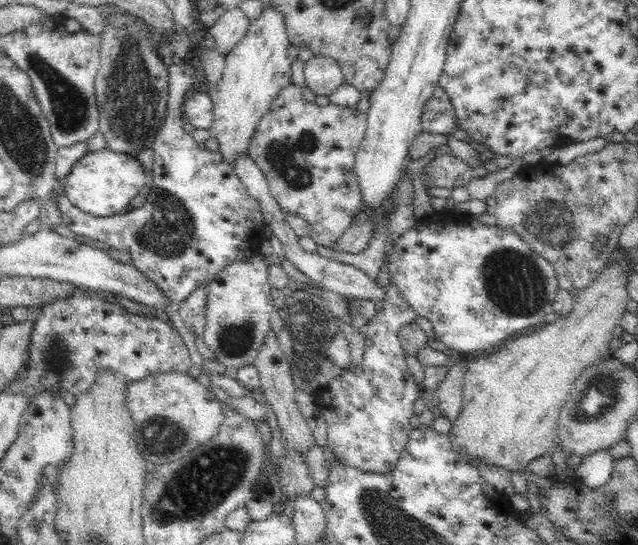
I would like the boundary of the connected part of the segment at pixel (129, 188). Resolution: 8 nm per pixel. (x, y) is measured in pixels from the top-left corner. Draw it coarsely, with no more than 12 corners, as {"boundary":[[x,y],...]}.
{"boundary":[[87,152],[64,176],[75,208],[105,218],[148,185],[135,156]]}

